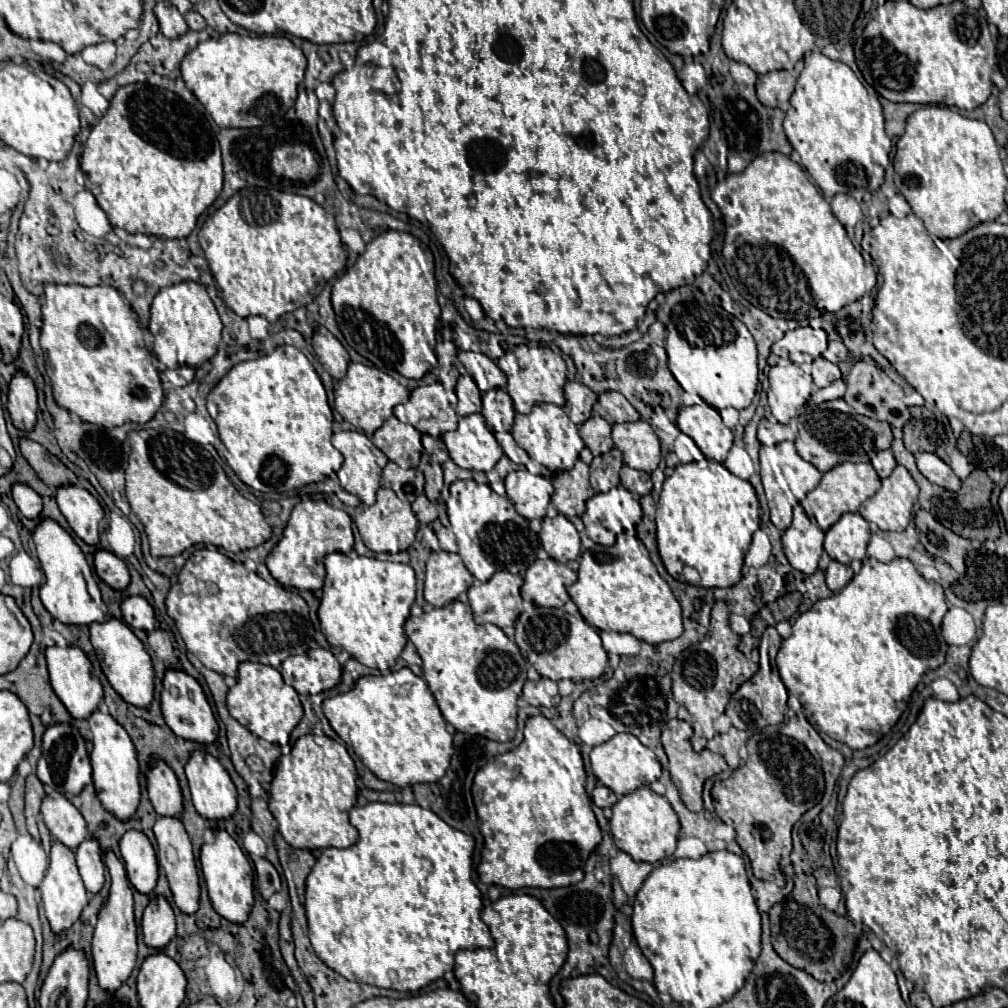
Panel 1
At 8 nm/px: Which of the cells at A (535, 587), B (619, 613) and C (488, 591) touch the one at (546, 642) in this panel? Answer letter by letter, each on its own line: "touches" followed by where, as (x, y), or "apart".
A: touches (546, 607)
B: touches (589, 623)
C: touches (518, 616)

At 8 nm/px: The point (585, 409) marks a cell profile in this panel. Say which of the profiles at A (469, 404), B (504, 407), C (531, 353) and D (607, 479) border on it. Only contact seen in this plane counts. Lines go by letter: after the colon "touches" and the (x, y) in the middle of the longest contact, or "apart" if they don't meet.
A: apart
B: apart
C: touches (563, 394)
D: apart

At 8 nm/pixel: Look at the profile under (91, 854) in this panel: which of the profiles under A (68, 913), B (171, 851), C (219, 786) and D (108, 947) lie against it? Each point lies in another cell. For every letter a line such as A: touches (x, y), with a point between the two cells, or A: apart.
A: touches (80, 875)
B: apart
C: apart
D: touches (103, 862)

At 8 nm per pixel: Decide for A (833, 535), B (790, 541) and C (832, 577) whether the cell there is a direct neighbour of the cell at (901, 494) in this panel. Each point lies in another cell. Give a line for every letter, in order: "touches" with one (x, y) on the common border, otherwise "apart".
A: touches (865, 519)
B: apart
C: apart

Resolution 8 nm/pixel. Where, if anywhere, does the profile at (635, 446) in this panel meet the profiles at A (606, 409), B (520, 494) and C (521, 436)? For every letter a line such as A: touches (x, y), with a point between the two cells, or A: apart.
A: touches (625, 422)
B: apart
C: apart

